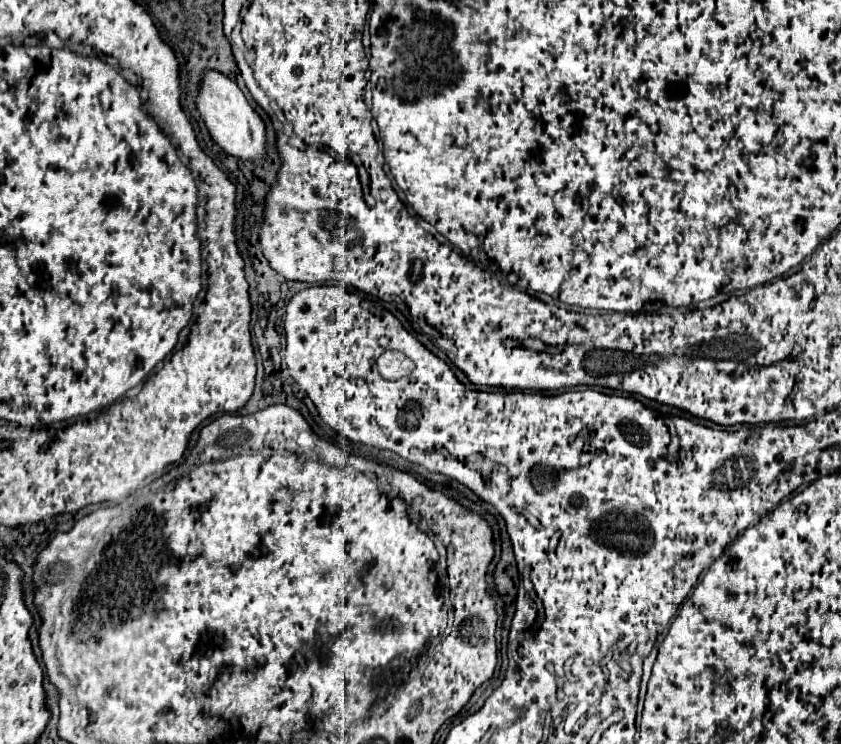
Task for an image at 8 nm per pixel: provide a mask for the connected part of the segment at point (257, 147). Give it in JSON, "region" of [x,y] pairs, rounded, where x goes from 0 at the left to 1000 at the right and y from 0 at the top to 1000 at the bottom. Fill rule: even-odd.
{"region":[[[243,97],[240,121],[235,129],[235,151],[240,153],[252,185],[264,202],[290,215],[316,215],[316,169],[295,140],[288,121],[262,97]]]}

